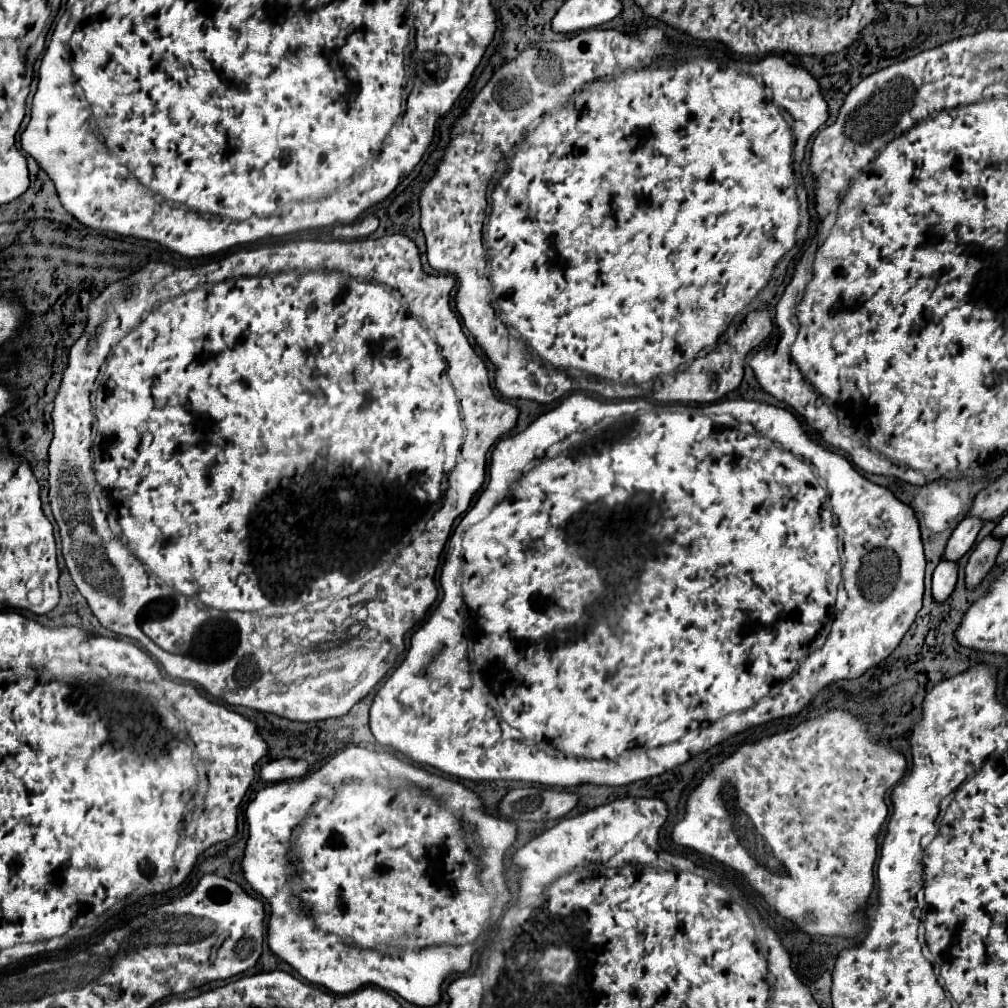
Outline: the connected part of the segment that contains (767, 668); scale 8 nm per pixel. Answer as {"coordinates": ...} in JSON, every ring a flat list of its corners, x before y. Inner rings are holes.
{"coordinates":[[578,392,578,394,570,394,570,396,568,396,568,398,566,398,566,400,564,400,564,402,562,402,562,404,560,404,560,406,556,406,556,408,554,408,554,410,550,410,550,412,546,412,546,414,542,414,542,416,540,416,540,418,536,418,536,420,534,420,534,422,532,422,532,424,530,424,530,426,528,426,528,428,526,428,526,430,524,430,524,432,520,432,520,434,514,434,514,436,510,436,510,438,502,438,502,440,500,440,500,442,498,442,498,444,496,444,496,446,494,446,494,452,492,452,492,466,490,466,490,478,488,478,488,484,486,484,486,490,482,490,482,494,480,494,480,498,478,498,478,502,476,502,476,504,474,504,474,508,472,508,472,510,470,510,470,512,468,512,468,514,466,514,466,516,464,516,464,518,462,518,462,522,460,522,460,524,458,524,458,526,456,526,456,530,454,530,454,534,452,534,452,538,450,538,450,542,448,542,448,554,446,554,446,560,444,560,444,566,442,566,442,576,440,576,440,584,442,584,442,592,444,592,444,596,442,596,442,600,440,600,440,604,438,604,438,606,436,606,436,610,434,610,434,612,432,612,432,614,430,614,430,616,428,616,428,622,424,622,424,624,422,624,422,626,420,626,420,628,418,628,418,630,416,630,416,632,414,632,414,634,412,634,412,638,410,638,410,650,408,650,408,654,406,654,406,658,404,658,404,662,402,662,402,664,400,664,400,666,398,666,398,668,396,668,396,670,394,670,394,672,392,672,392,676,390,676,390,678,388,678,388,680,386,680,386,682,384,682,384,686,382,686,382,688,380,688,380,690,378,690,378,692,376,692,376,696,374,696,374,702,372,702,372,706,370,706,370,730,372,730,372,728,374,728,374,738,376,738,376,742,378,742,378,744,382,744,382,746,390,746,390,748,396,748,396,750,398,750,398,752,402,752,402,754,406,754,406,756,408,756,408,758,410,758,410,760,414,760,414,762,418,762,418,764,428,764,428,766,434,766,434,768,438,768,438,770,442,770,442,772,446,772,446,774,452,774,452,776,456,776,456,778,464,778,464,780,522,780,522,782,532,782,532,784,535,784,535,785,542,785,542,786,544,786,544,787,552,787,552,788,557,788,557,787,558,787,558,789,567,789,567,788,571,788,571,787,574,787,574,786,578,786,578,784,584,784,584,782,590,782,590,784,602,784,602,786,624,786,624,784,630,784,630,782,636,782,636,780,644,780,644,778,652,778,652,776,658,776,658,774,662,774,662,772,666,772,666,770,670,770,670,768,674,768,674,766,678,766,678,764,684,764,684,762,686,762,686,760,688,760,688,758,690,758,690,756,692,756,692,754,696,754,696,752,704,752,704,750,708,750,708,748,712,748,712,746,716,746,716,744,718,744,718,742,722,742,722,740,726,740,726,738,728,738,728,736,732,736,732,734,736,734,736,732,742,732,742,730,746,730,746,728,750,728,750,726,758,726,758,724,764,724,764,722,770,722,770,720,776,720,776,718,782,718,782,716,790,716,790,714,798,714,798,712,800,712,800,710,802,710,802,708,804,708,804,706,806,706,806,704,808,704,808,702,810,702,810,700,812,700,812,698,814,698,814,696,816,696,816,694,818,694,818,692,820,692,820,690,822,690,822,688,824,688,824,686,828,686,828,684,830,684,830,682,834,682,834,680,840,680,840,678,856,678,856,676,860,676,860,674,864,674,864,672,866,672,866,670,868,670,868,668,872,668,872,666,874,666,874,664,878,664,878,662,882,662,882,660,884,660,884,658,886,658,886,656,888,656,888,654,890,654,890,652,892,652,892,650,894,650,894,648,896,648,896,646,898,646,898,644,900,644,900,640,902,640,902,636,904,636,904,634,906,634,906,630,908,630,908,628,910,628,910,624,912,624,912,622,914,622,914,618,916,618,916,614,918,614,918,610,920,610,920,608,922,608,922,594,924,594,924,566,926,566,926,562,924,562,924,552,922,552,922,540,920,540,920,530,918,530,918,518,916,518,916,514,914,514,914,510,912,510,912,508,910,508,910,506,906,506,906,504,904,504,904,502,900,502,900,500,898,500,898,498,894,498,894,494,892,494,892,492,890,492,890,490,886,490,886,488,884,488,884,486,878,486,878,484,874,484,874,482,870,482,870,480,868,480,868,478,864,478,864,475,863,475,863,474,861,474,861,473,860,473,860,472,859,472,859,471,858,471,858,470,857,470,857,469,856,469,856,468,855,468,855,467,854,467,854,466,853,466,853,465,852,465,852,464,851,464,851,462,850,462,850,461,848,461,848,460,847,460,847,458,846,458,846,457,844,457,844,456,842,456,842,454,836,454,836,452,830,452,830,450,826,450,826,448,822,448,822,446,820,446,820,444,818,444,818,442,816,442,816,440,814,440,814,438,810,438,810,436,808,436,808,432,806,432,806,430,804,430,804,428,802,428,802,424,800,424,800,422,798,422,798,420,796,420,796,416,794,416,794,414,792,414,792,412,790,412,790,410,786,410,786,408,780,408,780,406,770,406,770,404,764,404,764,402,748,402,748,400,724,400,724,402,714,402,714,404,708,404,708,406,706,406,706,405,703,405,703,406,702,406,702,407,701,407,701,406,694,406,694,409,693,409,693,410,692,410,692,412,668,412,668,409,664,409,664,410,667,410,667,411,666,411,666,412,662,412,662,410,661,410,661,409,658,409,658,411,656,411,656,412,648,412,648,410,654,410,654,404,650,404,650,402,648,402,648,400,624,400,624,402,600,402,600,400,596,400,596,398,592,398,592,396,586,396,586,394,580,394,580,392],[640,408,642,408,642,410,646,410,646,412,648,412,648,414,642,414,642,416,634,416,634,412,638,412,638,410,640,410],[706,414,730,414,730,416,732,416,732,418,736,418,736,420,738,420,738,422,748,422,748,424,752,424,752,426,754,426,754,428,756,428,756,432,760,432,760,436,752,436,752,434,742,434,742,432,738,432,738,430,736,430,736,428,718,428,718,426,714,426,714,424,712,424,712,420,710,420,710,418,708,418,708,416,706,416],[604,416,614,416,614,418,620,418,620,416,622,416,622,418,620,418,620,420,618,420,618,422,612,422,612,424,610,424,610,425,609,425,609,426,607,426,607,425,605,425,605,424,604,424,604,421,601,421,601,422,600,422,600,420,602,420,602,418,604,418],[590,426,593,426,593,427,592,427,592,429,590,429,590,436,586,436,586,440,584,440,584,442,580,442,580,444,578,444,578,446,574,446,574,448,572,448,572,450,566,450,566,452,562,452,562,454,558,454,558,456,556,456,556,458,544,458,544,454,546,454,546,450,548,450,548,448,550,448,550,446,552,446,552,444,556,444,556,442,562,442,562,440,564,440,564,438,568,438,568,436,570,436,570,434,572,434,572,432,582,432,582,430,586,430,586,428,590,428],[534,458,544,458,544,460,540,460,540,462,538,462,538,464,536,464,536,466,532,466,532,470,528,470,528,468,530,468,530,466,528,466,528,464,530,464,530,462,532,462,532,460,534,460],[826,500,829,500,829,501,830,501,830,504,831,504,831,500,832,500,832,504,831,504,831,508,828,508,828,506,826,506],[666,504,668,504,668,506,670,506,670,508,672,508,672,516,666,516,666,518,664,518,664,516,662,516,662,508,664,508,664,506,666,506],[838,534,844,534,844,538,842,538,842,540,844,540,844,554,846,554,846,564,843,564,843,563,842,563,842,562,841,562,841,560,840,560,840,558,838,558,838,536,837,536,837,535,838,535],[842,585,843,585,843,586,844,586,844,588,846,588,846,592,847,592,847,593,848,593,848,594,849,594,849,597,850,597,850,598,851,598,851,601,852,601,852,600,854,600,854,602,851,602,851,601,849,601,849,605,842,605,842,610,841,610,841,611,836,611,836,610,835,610,835,604,836,604,836,596,837,596,837,592,838,592,838,588,839,588,839,587,840,587,840,586,842,586],[768,614,786,614,786,618,772,618,772,624,770,624,770,626,766,626,766,624,764,624,764,620,768,620,768,618,766,618,766,616,768,616],[829,620,831,620,831,622,832,622,832,630,830,630,830,634,828,634,828,638,826,638,826,642,824,642,824,646,822,646,822,648,820,648,820,649,813,649,813,648,811,648,811,647,810,647,810,645,811,645,811,643,812,643,812,640,814,640,814,639,815,639,815,638,816,638,816,637,817,637,817,635,818,635,818,634,819,634,819,633,820,633,820,632,821,632,821,630,822,630,822,629,823,629,823,627,824,627,824,624,826,624,826,622,828,622,828,621,829,621],[467,627,468,627,468,628,470,628,470,636,472,636,472,640,474,640,474,664,476,664,476,666,482,666,482,670,480,670,480,674,482,674,482,676,484,676,484,678,486,678,486,684,488,684,488,686,490,686,490,690,492,690,492,692,494,692,494,696,496,696,496,702,498,702,498,706,500,706,500,714,502,714,502,718,504,718,504,720,506,720,506,724,510,724,510,726,512,726,512,728,516,728,516,730,520,730,520,732,522,732,522,734,524,734,524,736,526,736,526,738,528,738,528,740,534,740,534,742,536,742,536,744,538,744,538,745,536,745,536,746,532,746,532,744,526,744,526,742,502,742,502,738,500,738,500,736,502,736,502,732,500,732,500,724,498,724,498,720,496,720,496,714,494,714,494,710,492,710,492,708,490,708,490,706,488,706,488,700,484,700,484,694,480,694,480,692,476,692,476,690,474,690,474,688,472,688,472,672,471,672,471,666,470,666,470,663,471,663,471,661,470,661,470,659,468,659,468,651,467,651,467,641,466,641,466,637,465,637,465,632,466,632,466,629,467,629],[716,670,722,670,722,676,718,676,718,674,716,674],[728,714,732,714,732,724,722,724,722,718,726,718,726,716,728,716]]}

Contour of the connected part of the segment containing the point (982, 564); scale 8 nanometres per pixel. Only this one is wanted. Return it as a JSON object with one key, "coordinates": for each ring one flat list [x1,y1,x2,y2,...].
{"coordinates":[[990,534,974,548,966,566,966,586,976,586,988,574,988,570,996,564,996,556,1002,548,1002,542,1002,538]]}

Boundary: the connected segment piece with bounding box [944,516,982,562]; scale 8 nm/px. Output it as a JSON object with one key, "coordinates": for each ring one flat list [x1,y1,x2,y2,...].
{"coordinates":[[972,516,964,518,956,526,956,530,952,532,952,536,948,540,948,546,944,550,944,558,952,560,952,562,960,560,972,548,974,540,976,540,976,536,980,532,980,528,982,528,982,520,980,518,976,518,976,516,974,518]]}

